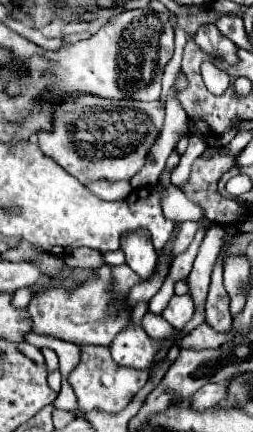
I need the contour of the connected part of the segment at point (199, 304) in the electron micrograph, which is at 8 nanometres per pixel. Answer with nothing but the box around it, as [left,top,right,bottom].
[183,227,223,333]

